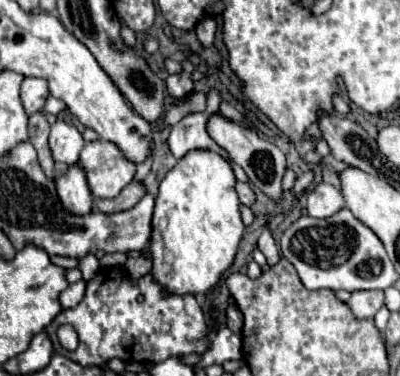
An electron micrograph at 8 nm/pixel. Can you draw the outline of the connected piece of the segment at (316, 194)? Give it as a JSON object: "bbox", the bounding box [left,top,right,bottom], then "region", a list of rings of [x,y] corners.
{"bbox":[307,182,345,218],"region":[[[321,182],[307,198],[307,212],[313,218],[329,218],[345,206],[345,200],[337,188]]]}

